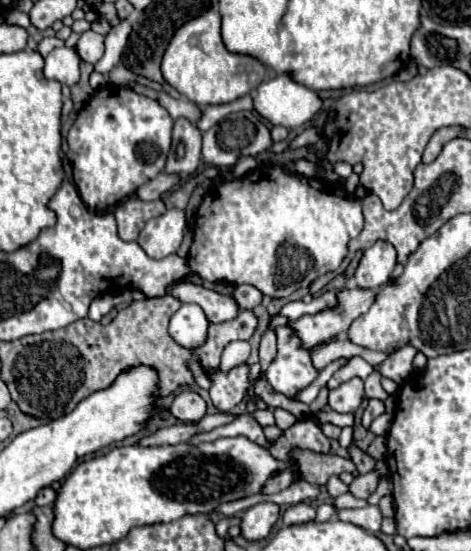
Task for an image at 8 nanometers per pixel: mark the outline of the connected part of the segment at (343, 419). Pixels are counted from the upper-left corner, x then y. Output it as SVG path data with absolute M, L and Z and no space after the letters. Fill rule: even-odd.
M325 405L319 413L315 413L315 419L319 423L331 423L331 425L337 425L337 427L347 427L347 425L353 425L353 415L351 413L337 413L333 411L329 405Z

